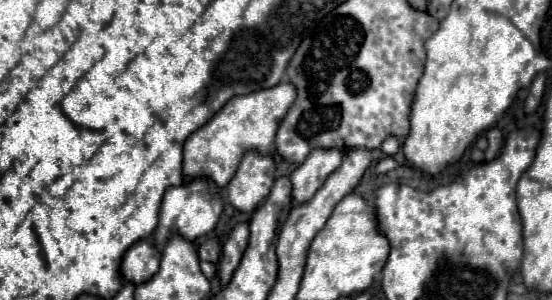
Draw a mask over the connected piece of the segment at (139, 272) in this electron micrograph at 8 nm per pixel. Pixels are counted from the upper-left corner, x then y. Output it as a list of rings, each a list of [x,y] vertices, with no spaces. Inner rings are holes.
[[[142,240],[136,242],[126,252],[120,266],[120,274],[124,276],[126,282],[142,284],[148,282],[158,272],[158,266],[160,266],[160,254],[148,240]]]

